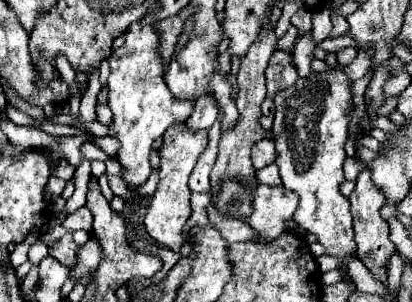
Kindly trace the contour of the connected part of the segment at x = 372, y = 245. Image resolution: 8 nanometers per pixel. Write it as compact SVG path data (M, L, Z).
M365 165L357 175L357 187L349 197L351 201L351 215L353 215L353 229L355 229L355 243L357 243L357 257L365 263L365 267L375 275L377 281L383 281L387 275L387 257L395 251L393 241L389 239L389 225L381 217L381 207L385 205L385 193L373 183L371 167Z

